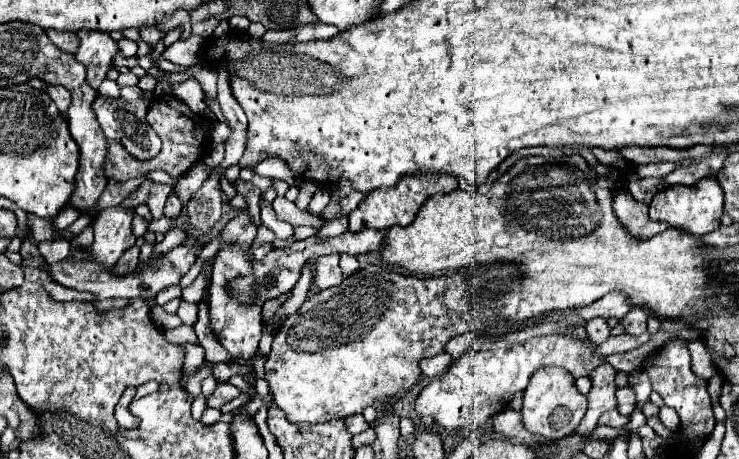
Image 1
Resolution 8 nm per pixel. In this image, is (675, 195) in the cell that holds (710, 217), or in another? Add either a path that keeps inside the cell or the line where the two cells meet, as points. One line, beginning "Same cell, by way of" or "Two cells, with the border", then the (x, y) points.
Same cell, by way of (696, 224), (673, 205)

